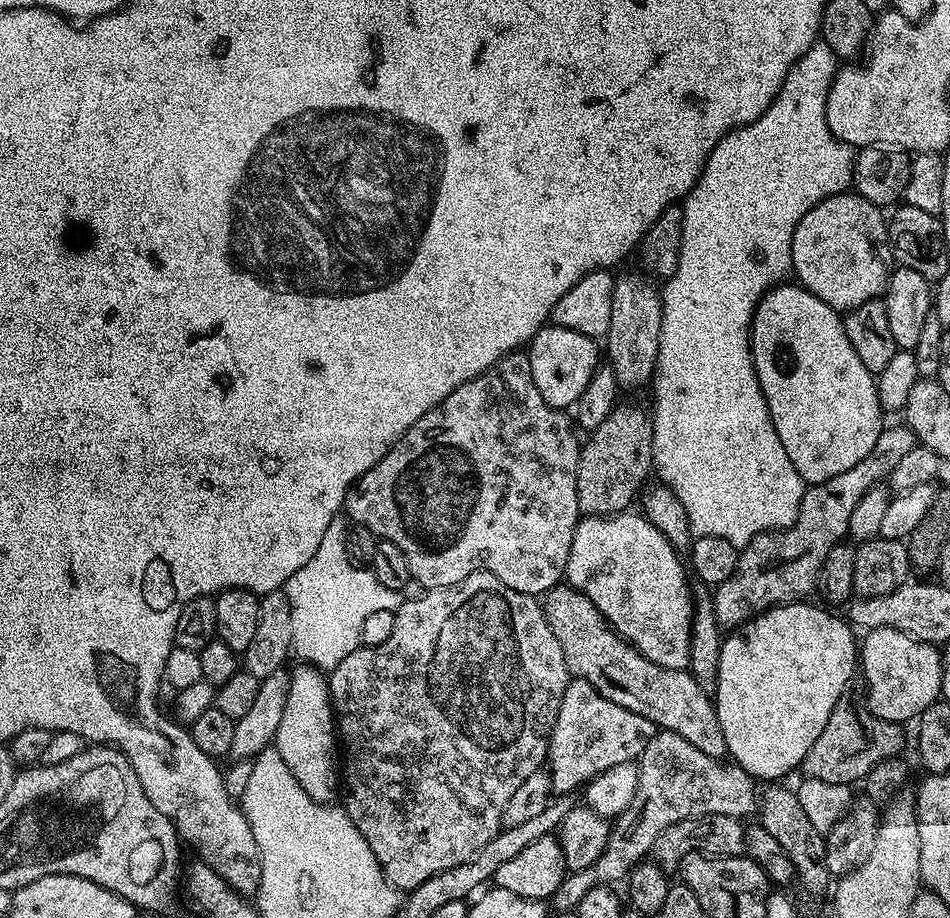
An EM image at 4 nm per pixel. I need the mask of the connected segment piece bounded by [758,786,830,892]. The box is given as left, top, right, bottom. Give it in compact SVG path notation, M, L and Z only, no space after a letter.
M768 786L763 789L759 797L758 823L774 838L778 838L778 846L786 850L793 867L796 868L796 880L808 892L820 892L827 884L830 884L828 867L825 866L826 850L824 849L825 837L814 826L810 826L810 818L806 818L802 806L798 806L798 798L795 791L789 788L776 788L780 786Z

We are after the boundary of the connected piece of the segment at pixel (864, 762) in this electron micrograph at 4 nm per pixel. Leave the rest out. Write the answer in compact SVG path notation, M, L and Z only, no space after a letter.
M845 698L836 703L836 708L830 714L830 722L822 729L822 734L814 738L814 746L806 754L802 765L802 772L809 780L822 782L838 782L849 786L863 781L864 775L878 762L887 756L895 756L904 744L901 725L887 722L872 722L869 726L862 717L856 716L856 708Z

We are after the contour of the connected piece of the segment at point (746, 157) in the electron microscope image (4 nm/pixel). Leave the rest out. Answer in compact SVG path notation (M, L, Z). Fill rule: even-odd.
M823 42L812 44L806 54L796 59L796 64L788 71L778 94L770 102L770 106L754 122L742 124L720 139L714 150L704 163L698 182L691 188L682 201L682 242L678 254L678 270L663 281L660 301L662 302L662 330L658 342L658 358L656 359L656 409L651 409L652 418L652 462L655 475L660 475L663 487L668 488L682 502L686 510L688 525L696 536L713 536L726 538L738 550L747 546L761 532L783 530L791 526L794 518L798 518L798 506L804 497L806 487L804 479L794 470L794 462L790 462L790 454L786 454L786 446L782 446L782 438L778 438L778 430L774 430L774 422L770 418L770 410L766 406L766 398L762 394L762 386L754 370L752 361L752 315L760 305L760 299L769 288L783 284L792 272L792 235L802 222L802 218L818 202L828 196L838 196L849 191L852 183L852 161L854 152L849 145L832 139L832 131L826 122L826 98L832 79L836 76L838 58Z

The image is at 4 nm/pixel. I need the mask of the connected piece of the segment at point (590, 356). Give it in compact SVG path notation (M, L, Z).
M555 326L539 328L532 337L526 351L530 358L534 386L538 386L538 394L546 398L551 408L571 409L582 390L586 390L586 382L590 382L602 360L601 349L599 352L596 344L597 341L591 336Z

